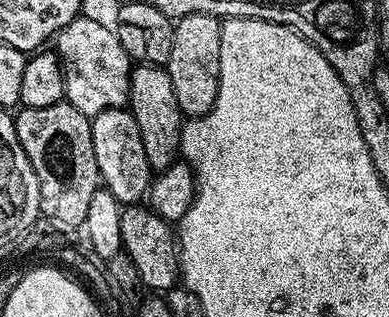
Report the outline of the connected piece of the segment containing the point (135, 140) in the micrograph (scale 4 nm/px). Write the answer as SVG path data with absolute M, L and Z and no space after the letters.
M126 108L103 110L91 118L91 134L100 182L119 200L120 206L142 202L148 196L153 170L149 159L145 159L145 147L141 144L141 130L137 128L137 119L133 119Z

